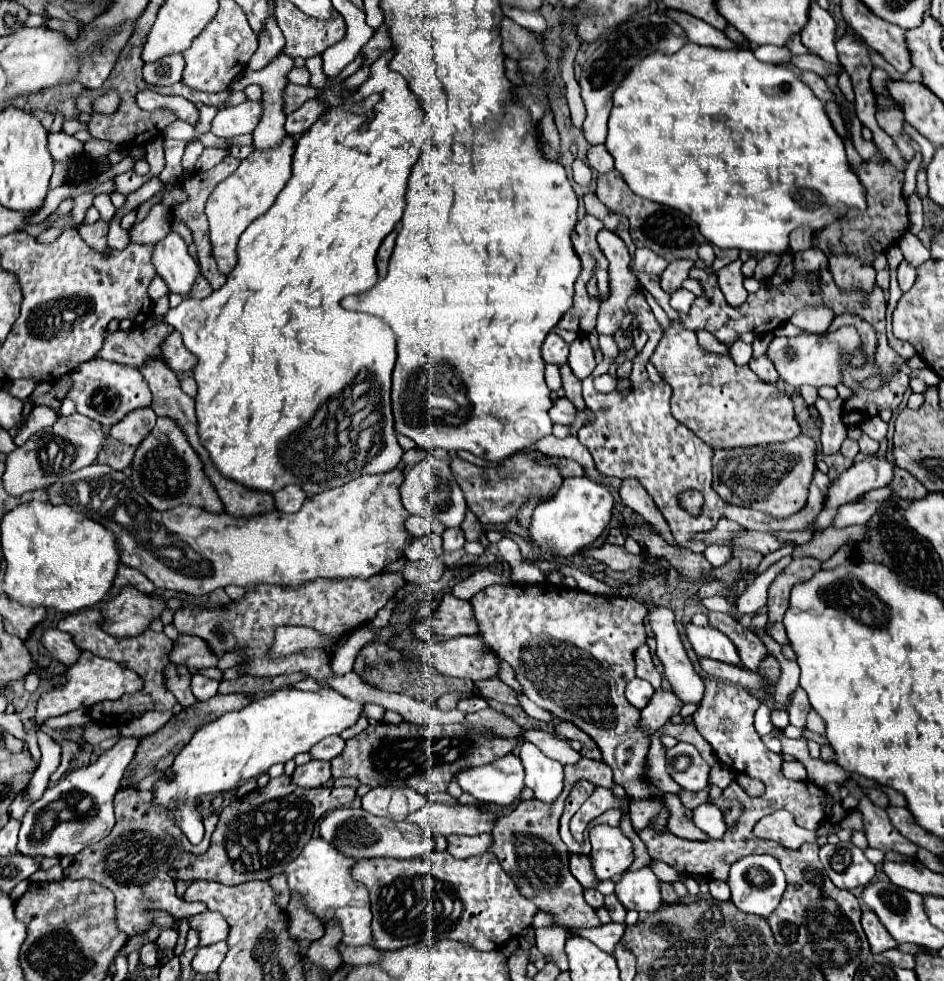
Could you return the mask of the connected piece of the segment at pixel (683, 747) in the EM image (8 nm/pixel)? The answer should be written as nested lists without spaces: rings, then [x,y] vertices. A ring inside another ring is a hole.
[[[678,742],[674,748],[666,750],[666,768],[672,780],[684,790],[698,792],[708,786],[710,766],[692,744]]]

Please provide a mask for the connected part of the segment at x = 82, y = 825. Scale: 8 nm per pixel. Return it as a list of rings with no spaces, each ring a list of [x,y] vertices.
[[[120,738],[108,752],[86,768],[74,770],[50,786],[38,802],[32,802],[22,818],[18,852],[22,856],[74,856],[90,844],[100,842],[114,828],[112,800],[120,790],[120,780],[134,758],[136,738]]]

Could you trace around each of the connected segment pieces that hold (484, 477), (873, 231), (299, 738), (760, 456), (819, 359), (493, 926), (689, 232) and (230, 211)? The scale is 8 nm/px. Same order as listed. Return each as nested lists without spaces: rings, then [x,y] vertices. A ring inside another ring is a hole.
[[[538,452],[514,454],[506,462],[502,462],[502,466],[498,466],[498,468],[480,468],[462,458],[452,460],[450,468],[452,468],[454,480],[458,482],[460,490],[464,492],[468,508],[476,514],[476,518],[484,526],[506,524],[516,518],[516,512],[528,500],[530,494],[542,494],[542,498],[546,498],[546,494],[552,488],[560,488],[562,476],[558,474],[558,470],[540,466],[536,462],[536,456],[542,456],[542,454],[538,454]]]
[[[876,152],[872,158],[868,158],[860,170],[858,178],[862,186],[866,188],[866,204],[868,208],[862,210],[848,210],[842,214],[840,220],[824,228],[816,236],[816,244],[824,254],[834,252],[834,254],[856,254],[862,256],[862,260],[872,262],[874,254],[886,252],[892,244],[900,240],[900,236],[908,230],[908,208],[906,200],[902,196],[902,184],[904,184],[904,172],[898,170],[888,162],[888,158],[882,152]]]
[[[282,688],[270,696],[256,698],[242,710],[228,712],[218,720],[200,728],[190,744],[174,758],[174,780],[160,778],[154,786],[154,806],[166,806],[168,816],[174,818],[189,842],[199,844],[205,829],[196,812],[196,800],[204,794],[216,794],[224,788],[234,788],[250,778],[266,774],[274,764],[286,764],[300,752],[310,752],[320,740],[354,726],[364,712],[362,702],[352,702],[332,688],[318,692],[302,692]]]
[[[800,434],[794,440],[782,444],[714,450],[712,456],[714,490],[726,502],[734,504],[740,502],[760,512],[766,512],[774,518],[788,518],[806,506],[808,486],[816,472],[816,454],[818,454],[818,444],[814,442],[812,436],[806,434]],[[758,492],[766,492],[764,498]]]
[[[842,326],[836,332],[826,332],[822,336],[800,332],[794,338],[774,338],[774,342],[768,346],[768,356],[774,362],[782,380],[794,388],[800,388],[804,384],[814,388],[820,386],[836,388],[842,382],[842,362],[854,368],[862,368],[866,364],[862,340],[854,326]]]
[[[430,850],[412,860],[396,858],[370,858],[360,860],[352,868],[352,876],[362,882],[372,900],[372,944],[378,950],[400,950],[418,942],[432,940],[462,940],[478,950],[498,950],[510,938],[516,938],[524,928],[532,926],[534,916],[540,912],[532,900],[526,900],[514,880],[502,870],[498,858],[490,852],[486,856],[472,856],[466,860],[454,858],[450,852]]]
[[[616,170],[606,172],[606,174],[598,174],[596,196],[612,212],[622,214],[630,220],[630,234],[632,234],[636,248],[650,248],[652,252],[666,258],[668,262],[674,262],[680,258],[698,260],[698,246],[704,244],[706,240],[700,234],[696,222],[674,208],[668,208],[668,206],[662,206],[662,204],[656,204],[656,202],[650,202],[646,198],[636,196],[634,192],[630,192],[630,188],[626,186],[626,182],[622,180],[622,176]]]
[[[284,136],[282,142],[268,150],[252,150],[252,154],[242,160],[238,170],[222,180],[210,194],[210,200],[206,204],[206,216],[210,224],[210,242],[212,242],[212,254],[218,262],[218,270],[222,274],[230,274],[238,262],[238,240],[242,232],[258,218],[262,216],[276,200],[280,190],[290,180],[290,168],[292,168],[292,154],[296,150],[296,142],[292,136]]]

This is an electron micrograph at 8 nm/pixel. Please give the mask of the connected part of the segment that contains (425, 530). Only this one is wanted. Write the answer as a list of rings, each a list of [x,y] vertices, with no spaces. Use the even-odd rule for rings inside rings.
[[[408,516],[404,528],[412,534],[412,538],[424,538],[430,534],[442,534],[444,528],[436,520],[426,520],[422,516]]]

